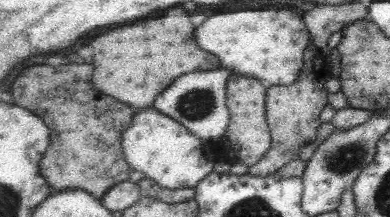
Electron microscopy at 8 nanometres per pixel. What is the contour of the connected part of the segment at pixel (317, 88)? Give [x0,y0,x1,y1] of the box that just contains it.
[247,48,327,178]

